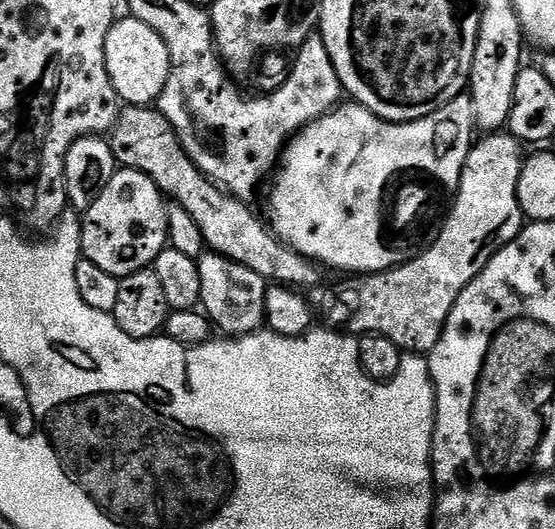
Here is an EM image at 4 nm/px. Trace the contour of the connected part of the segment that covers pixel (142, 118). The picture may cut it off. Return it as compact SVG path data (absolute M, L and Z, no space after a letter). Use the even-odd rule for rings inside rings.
M124 105L119 112L119 119L109 132L109 143L112 148L113 156L120 167L128 170L136 170L142 174L147 174L149 180L153 180L162 192L174 205L185 208L189 216L201 228L201 236L204 243L214 253L224 254L229 260L257 272L268 284L278 284L298 288L300 291L307 292L316 286L324 285L324 271L320 269L311 259L301 256L292 246L284 244L280 238L276 237L275 231L270 229L266 221L263 222L250 210L246 201L232 198L226 190L215 185L210 178L206 178L200 170L189 160L185 148L179 143L179 137L169 124L169 120L160 112L158 108L151 106L129 106Z

